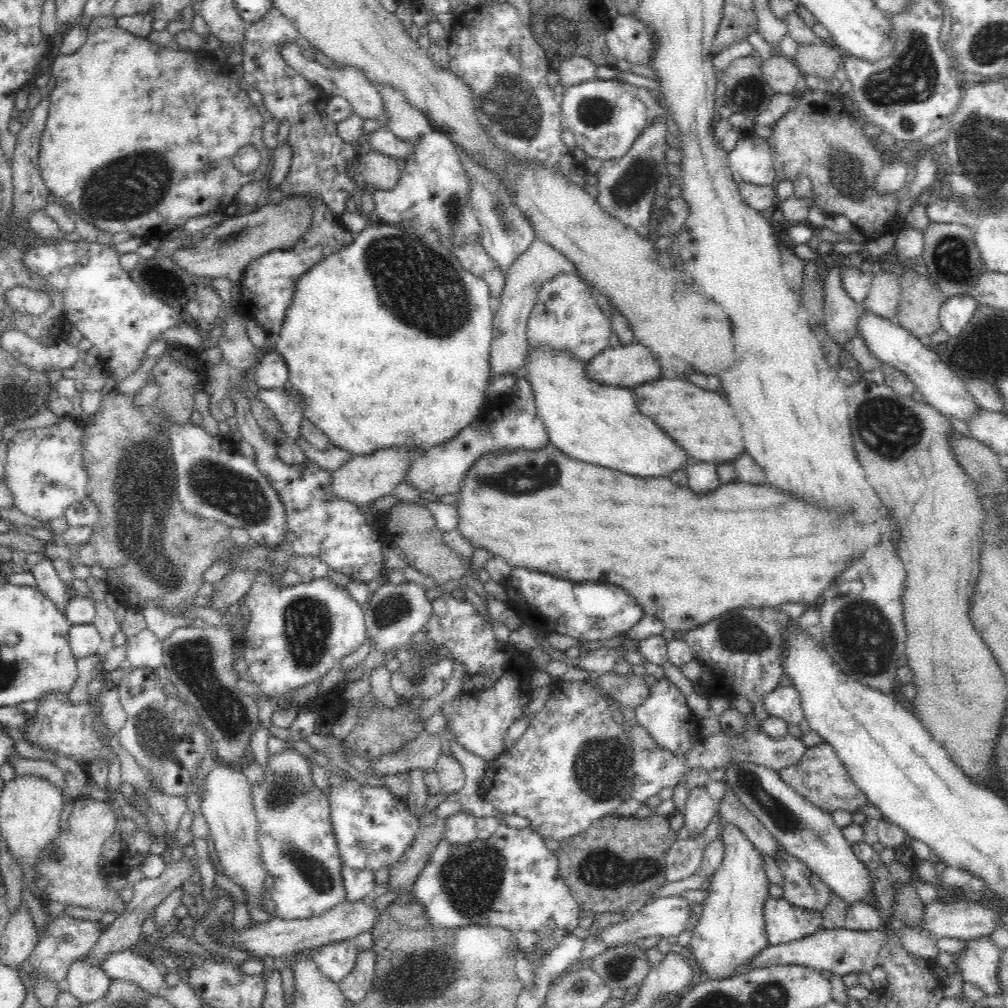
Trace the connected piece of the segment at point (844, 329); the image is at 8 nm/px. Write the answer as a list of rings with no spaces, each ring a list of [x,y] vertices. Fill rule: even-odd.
[[[837,265],[830,267],[823,277],[826,294],[823,323],[828,335],[844,348],[846,341],[859,336],[859,316],[865,308],[863,302],[854,302],[842,287],[841,269]]]

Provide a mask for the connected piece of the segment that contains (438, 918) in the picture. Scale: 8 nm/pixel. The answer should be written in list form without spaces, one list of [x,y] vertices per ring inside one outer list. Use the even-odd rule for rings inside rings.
[[[499,823],[494,831],[485,842],[476,838],[464,845],[452,845],[443,838],[432,850],[410,892],[424,907],[424,915],[434,929],[455,929],[472,924],[504,927],[514,934],[518,948],[541,958],[572,935],[580,918],[580,905],[559,875],[556,854],[546,848],[541,835],[534,830],[512,828],[505,823]]]

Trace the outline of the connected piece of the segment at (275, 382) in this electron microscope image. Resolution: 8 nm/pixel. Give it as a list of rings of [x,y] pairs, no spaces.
[[[275,352],[261,354],[254,370],[255,382],[260,389],[275,389],[288,380],[288,367],[283,357]]]

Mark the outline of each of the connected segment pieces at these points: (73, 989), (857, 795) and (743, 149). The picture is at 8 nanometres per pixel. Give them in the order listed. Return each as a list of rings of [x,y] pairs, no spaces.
[[[86,957],[70,962],[64,980],[65,989],[80,1002],[90,1002],[106,994],[111,978]]]
[[[828,743],[807,747],[806,752],[796,764],[777,771],[789,787],[828,813],[838,810],[838,808],[851,813],[856,812],[867,803],[866,796],[854,785],[852,777],[842,766],[833,746]]]
[[[751,123],[748,127],[740,130],[740,138],[735,148],[729,153],[728,164],[733,172],[742,177],[744,183],[755,184],[756,186],[770,186],[777,182],[775,166],[771,158],[771,149],[768,140],[760,139],[755,133],[755,126]]]

